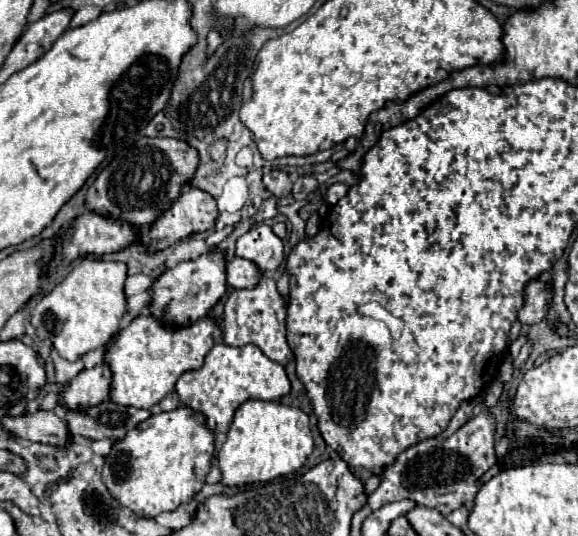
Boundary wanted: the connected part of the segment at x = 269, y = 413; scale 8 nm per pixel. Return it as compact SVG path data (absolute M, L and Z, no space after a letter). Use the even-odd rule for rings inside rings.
M246 400L234 414L228 438L218 452L218 468L224 486L244 486L268 482L278 476L296 472L314 448L308 416L300 408L280 402Z

